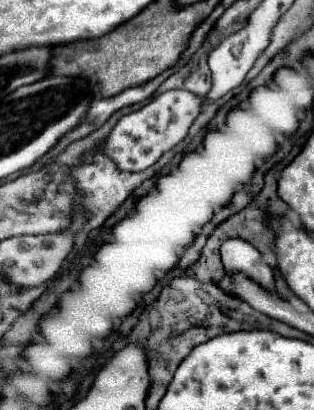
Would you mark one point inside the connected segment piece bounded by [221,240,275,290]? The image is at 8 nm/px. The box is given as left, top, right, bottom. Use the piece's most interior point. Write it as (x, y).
(236, 254)

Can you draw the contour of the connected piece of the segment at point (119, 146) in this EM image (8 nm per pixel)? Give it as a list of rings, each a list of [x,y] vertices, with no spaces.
[[[187,90],[163,92],[157,98],[153,98],[149,104],[145,104],[141,110],[123,116],[113,128],[113,132],[109,134],[103,146],[103,152],[109,158],[113,158],[113,162],[121,170],[127,170],[127,172],[145,170],[151,164],[155,164],[163,152],[171,150],[175,144],[179,144],[187,136],[189,126],[193,124],[193,120],[197,118],[201,110],[201,104],[203,104],[201,98],[197,98],[195,94]]]

